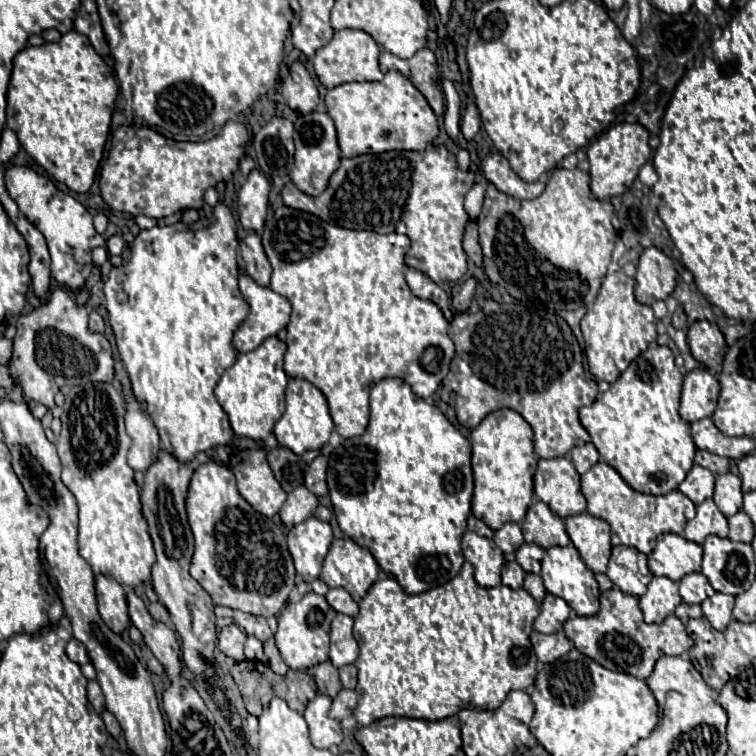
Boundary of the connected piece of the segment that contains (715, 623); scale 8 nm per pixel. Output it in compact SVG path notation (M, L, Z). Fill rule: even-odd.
M715 592L711 598L707 598L701 604L705 618L717 630L725 630L729 626L733 606L735 606L735 598L733 596L727 596L727 594L721 594L721 592Z

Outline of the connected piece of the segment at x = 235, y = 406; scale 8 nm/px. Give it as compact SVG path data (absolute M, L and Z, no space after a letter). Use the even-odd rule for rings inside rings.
M277 336L267 338L259 348L253 352L245 352L237 358L237 362L225 370L221 376L215 396L223 410L231 420L231 428L237 436L247 436L253 440L265 440L273 424L281 418L285 410L285 388L287 388L287 374L283 370L283 356L287 352L287 344Z

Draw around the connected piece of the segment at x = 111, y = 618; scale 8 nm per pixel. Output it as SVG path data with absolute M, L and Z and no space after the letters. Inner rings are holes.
M97 574L95 586L97 586L97 602L101 618L113 632L121 634L131 624L127 612L125 586L121 586L117 580L113 580L107 574Z

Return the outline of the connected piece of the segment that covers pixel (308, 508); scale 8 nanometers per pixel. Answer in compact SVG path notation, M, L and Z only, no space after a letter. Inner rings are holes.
M297 486L285 500L279 516L283 520L283 524L287 528L299 524L301 520L307 520L309 516L313 516L315 508L317 508L319 500L315 494L311 494L305 486Z

